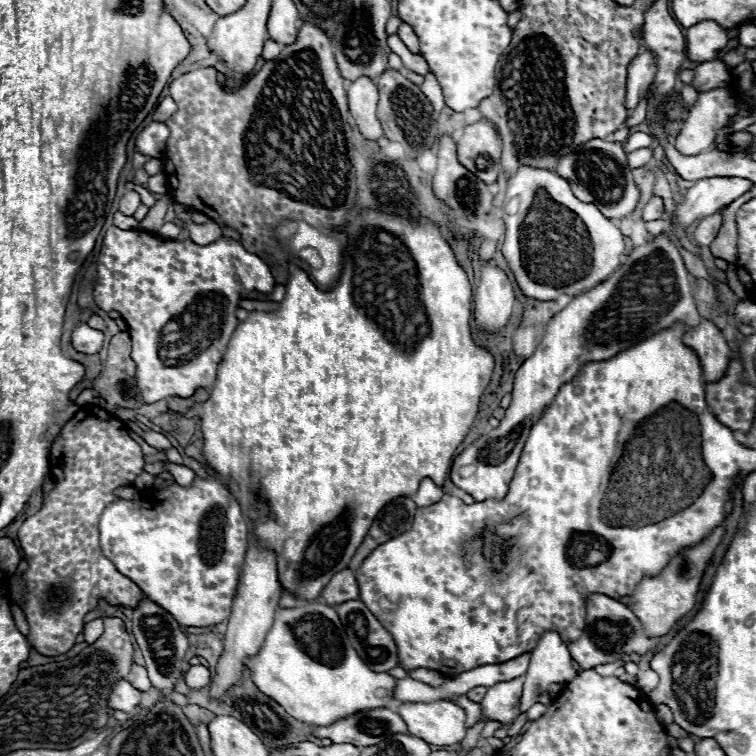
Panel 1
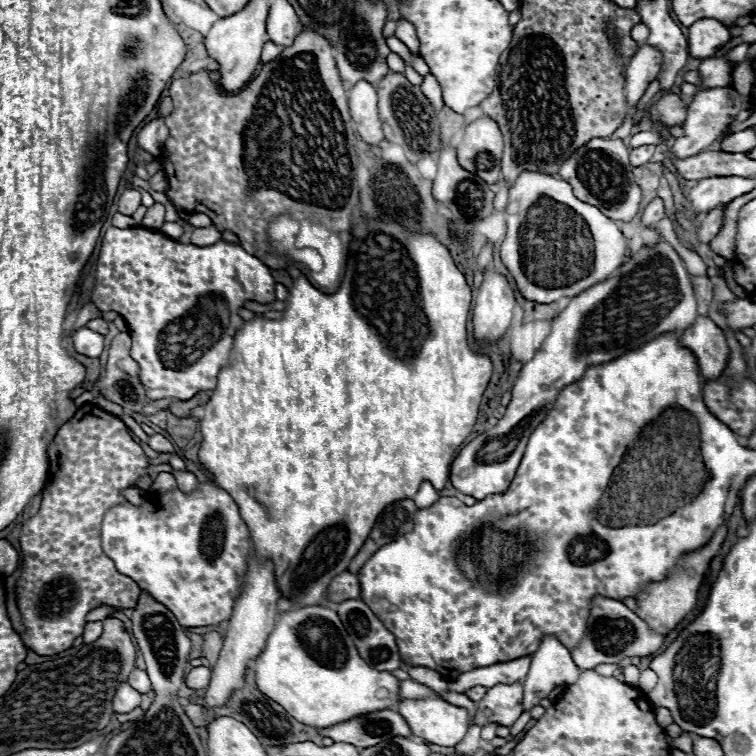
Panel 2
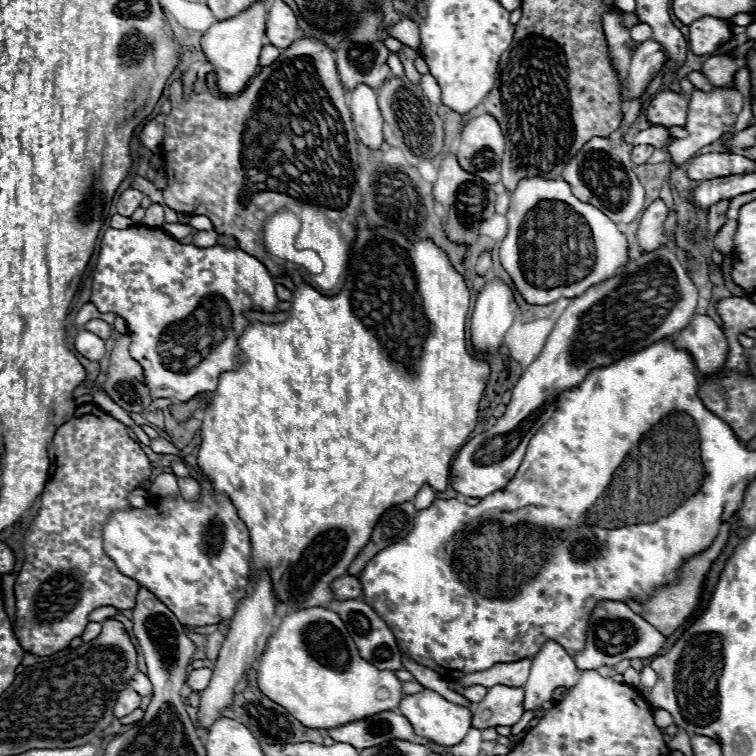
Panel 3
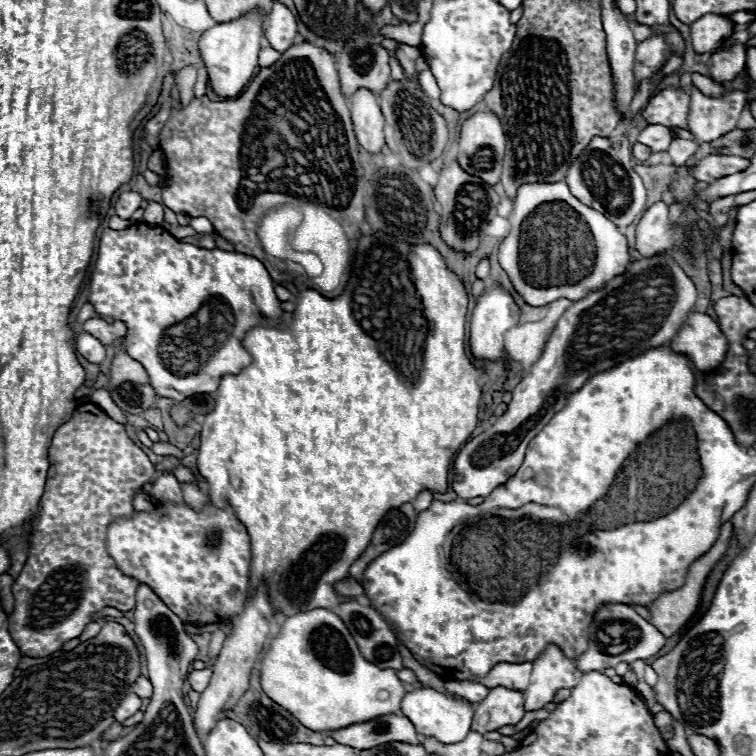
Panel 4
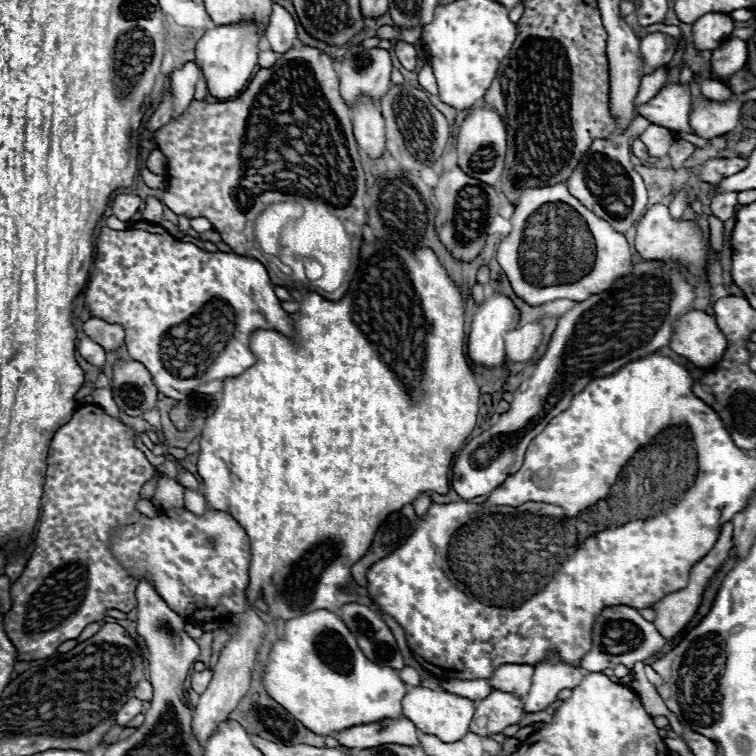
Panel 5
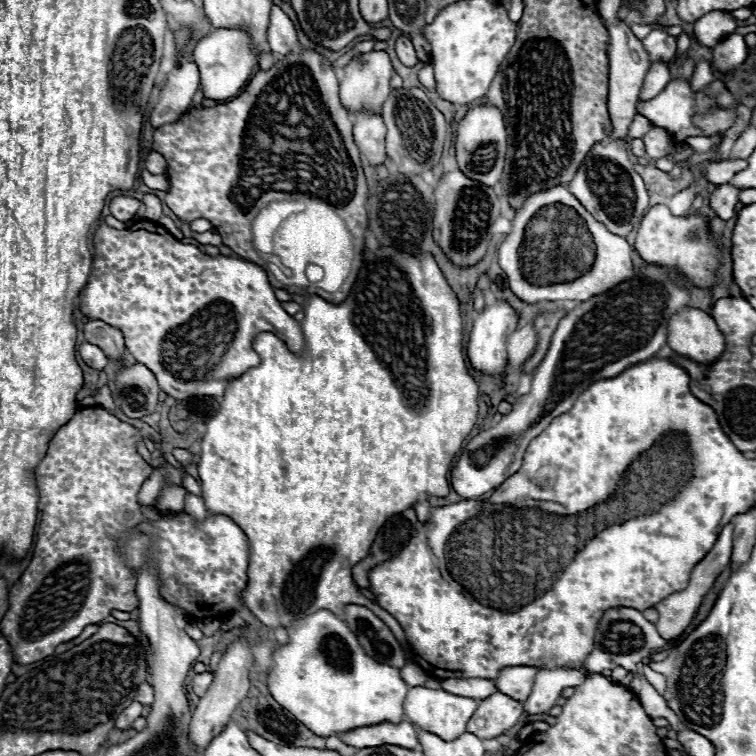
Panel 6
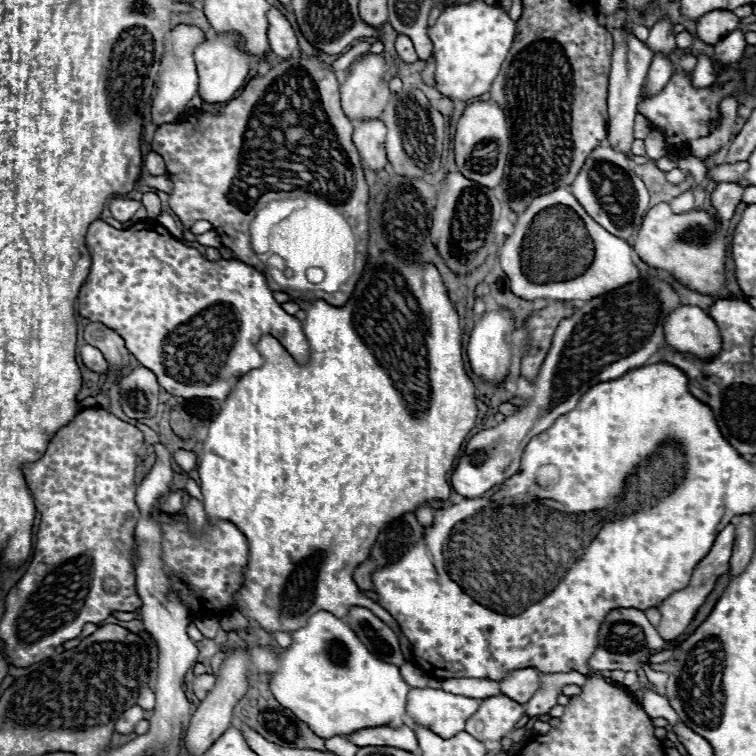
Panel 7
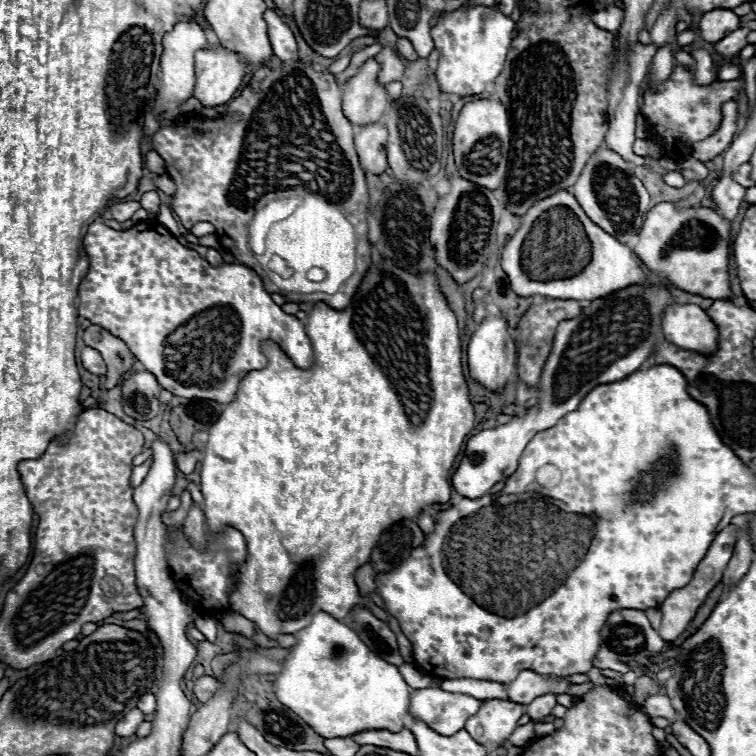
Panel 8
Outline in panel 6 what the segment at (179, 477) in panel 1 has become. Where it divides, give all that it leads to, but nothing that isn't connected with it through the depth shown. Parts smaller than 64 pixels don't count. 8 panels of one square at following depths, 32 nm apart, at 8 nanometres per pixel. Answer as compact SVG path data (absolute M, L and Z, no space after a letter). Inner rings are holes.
M186 494L186 506L184 506L184 512L188 512L194 520L204 520L204 516L206 516L204 500L202 500L200 496Z

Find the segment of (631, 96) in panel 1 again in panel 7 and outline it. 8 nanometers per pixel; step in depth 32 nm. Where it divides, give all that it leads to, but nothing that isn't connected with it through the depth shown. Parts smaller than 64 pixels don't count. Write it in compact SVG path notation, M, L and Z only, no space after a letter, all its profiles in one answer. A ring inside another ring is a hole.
M660 18L652 28L650 28L650 38L646 46L650 46L656 52L668 52L672 54L676 50L676 36L672 34L674 24L668 18Z

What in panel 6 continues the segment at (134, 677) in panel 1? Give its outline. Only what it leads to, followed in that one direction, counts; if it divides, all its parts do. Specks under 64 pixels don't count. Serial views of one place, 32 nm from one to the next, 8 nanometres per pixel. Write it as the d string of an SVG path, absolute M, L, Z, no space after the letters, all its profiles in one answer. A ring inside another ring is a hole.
M140 684L140 686L138 686L138 690L136 690L136 700L138 700L142 706L152 706L154 692L152 692L150 684Z

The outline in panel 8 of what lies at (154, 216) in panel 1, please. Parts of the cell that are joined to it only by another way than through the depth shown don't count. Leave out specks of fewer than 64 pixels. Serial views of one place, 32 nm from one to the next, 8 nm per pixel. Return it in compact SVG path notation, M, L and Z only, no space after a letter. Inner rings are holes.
M154 190L146 192L146 194L140 198L140 204L142 204L142 208L144 208L148 214L158 212L158 206L160 206L160 196L158 196L158 192L154 192Z

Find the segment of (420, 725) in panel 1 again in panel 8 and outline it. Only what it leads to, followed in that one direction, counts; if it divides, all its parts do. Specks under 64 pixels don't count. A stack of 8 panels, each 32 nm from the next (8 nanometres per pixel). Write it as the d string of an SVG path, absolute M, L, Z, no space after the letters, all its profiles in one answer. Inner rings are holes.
M422 688L410 694L410 714L442 736L452 736L462 730L466 720L474 716L480 706L482 700L474 696L440 688Z

